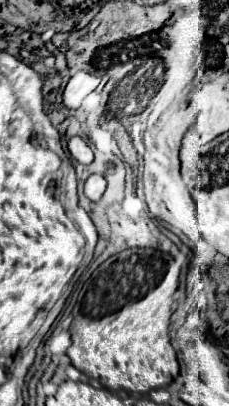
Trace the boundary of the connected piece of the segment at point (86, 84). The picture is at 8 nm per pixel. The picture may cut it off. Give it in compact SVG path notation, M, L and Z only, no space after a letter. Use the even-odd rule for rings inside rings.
M88 71L76 73L76 75L68 81L68 85L66 85L66 89L64 89L64 105L66 105L68 109L78 109L80 103L84 101L84 97L86 97L88 93L92 93L98 85L100 85L100 77L88 73Z

